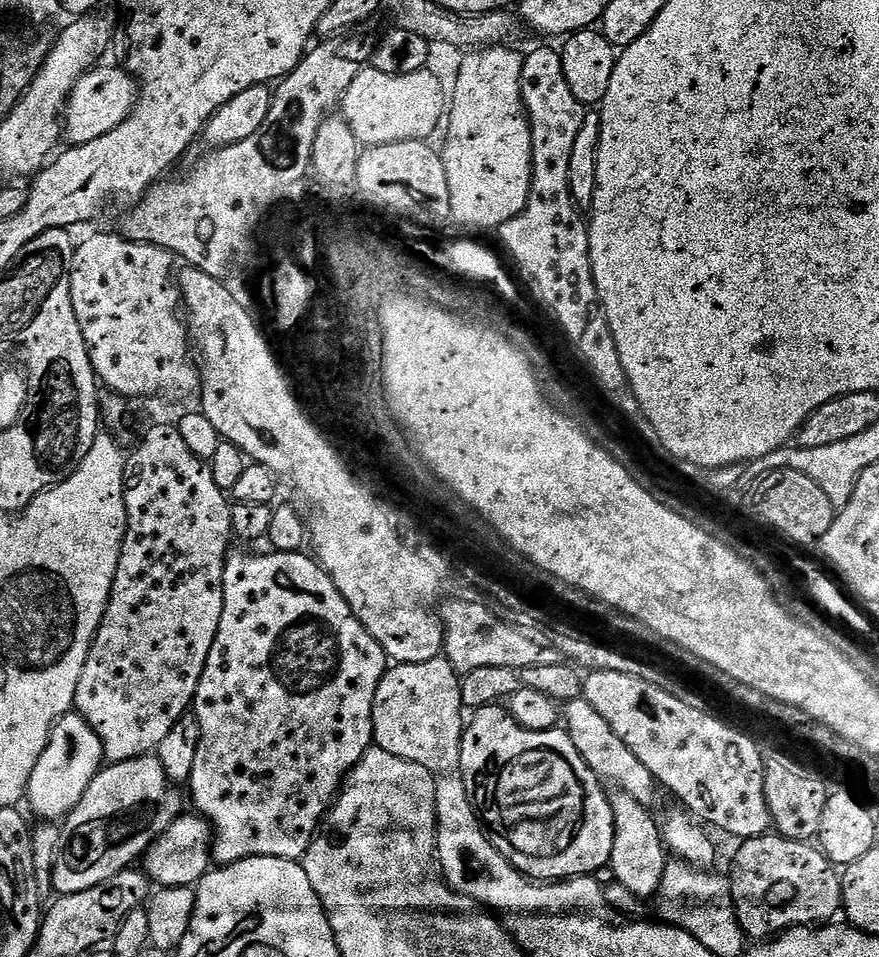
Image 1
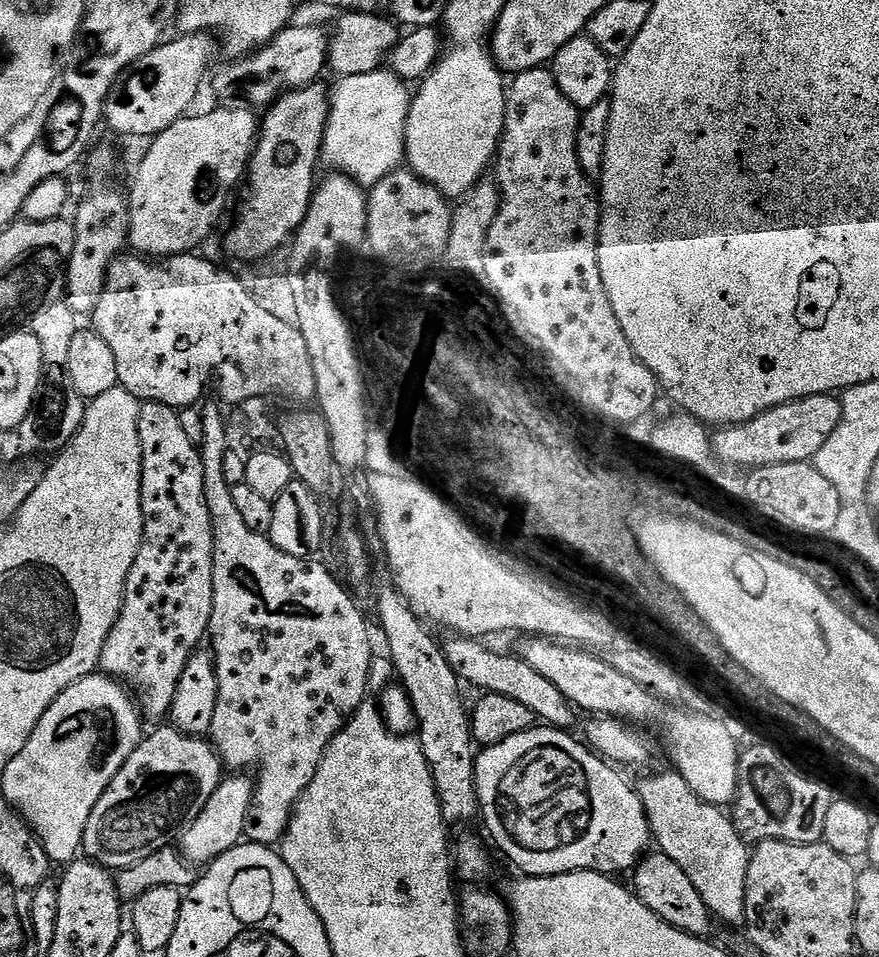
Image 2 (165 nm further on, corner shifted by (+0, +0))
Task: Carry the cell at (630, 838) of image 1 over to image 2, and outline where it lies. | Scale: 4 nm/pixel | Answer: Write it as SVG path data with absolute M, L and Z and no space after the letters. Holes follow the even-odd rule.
M649 851L644 859L636 865L631 876L631 891L636 893L636 897L645 906L654 910L654 914L658 914L658 918L670 922L670 926L691 936L708 938L713 935L711 932L714 917L708 911L706 902L702 902L702 894L698 894L698 890L694 890L694 882L690 882L690 878L686 878L682 866L678 866L678 862L671 860L665 852Z

